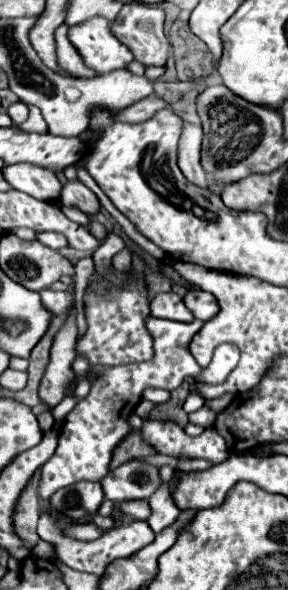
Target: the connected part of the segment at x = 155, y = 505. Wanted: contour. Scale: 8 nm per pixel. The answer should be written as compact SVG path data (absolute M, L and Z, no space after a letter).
M162 466L160 476L164 476L164 484L148 500L148 504L152 508L152 514L150 514L150 518L146 522L148 522L148 526L152 528L154 534L162 532L180 514L180 510L172 504L172 496L168 492L168 480L172 478L172 474L174 474L174 468L172 466Z

